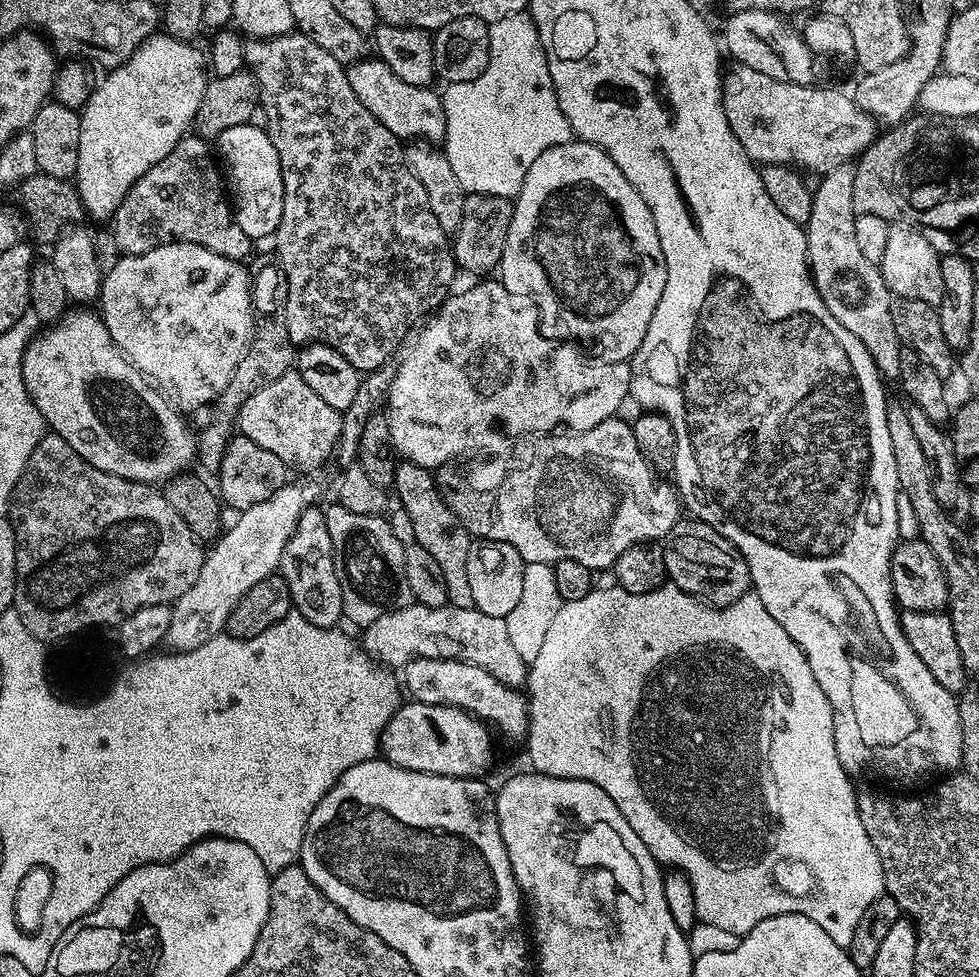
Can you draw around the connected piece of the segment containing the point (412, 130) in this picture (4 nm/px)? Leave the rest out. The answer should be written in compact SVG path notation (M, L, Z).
M379 58L357 60L347 69L347 73L350 90L354 90L358 102L362 102L362 106L366 106L366 110L370 110L370 114L374 114L374 118L378 118L378 122L382 122L382 126L390 130L390 134L394 134L402 142L427 140L429 144L439 145L443 141L446 134L446 114L441 93L435 92L435 87L423 88L410 86L410 82L402 82L402 78L398 78L398 74L394 74L394 70L390 70L390 66L386 66L386 62Z

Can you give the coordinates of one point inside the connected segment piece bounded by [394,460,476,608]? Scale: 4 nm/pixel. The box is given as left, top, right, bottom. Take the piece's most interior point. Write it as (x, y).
(436, 528)

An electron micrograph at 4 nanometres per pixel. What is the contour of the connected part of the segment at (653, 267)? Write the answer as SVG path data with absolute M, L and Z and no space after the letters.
M573 139L570 144L550 146L550 150L542 150L542 154L534 158L534 166L526 170L526 178L522 182L519 194L514 198L510 230L506 234L506 246L502 250L502 258L498 265L498 279L506 286L506 290L510 290L510 294L524 296L535 306L540 319L541 334L557 342L575 342L585 349L592 348L591 355L605 362L631 361L638 346L642 346L642 338L646 338L646 326L650 326L650 318L654 318L654 310L658 310L658 302L666 286L667 273L668 267L666 258L662 254L662 242L658 242L658 230L654 226L650 206L642 202L642 194L638 194L638 190L634 190L634 186L626 182L626 176L618 170L618 166L614 166L612 159L602 149L596 144Z

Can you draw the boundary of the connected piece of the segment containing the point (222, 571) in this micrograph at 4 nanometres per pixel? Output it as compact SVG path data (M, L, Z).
M294 480L284 483L277 492L270 494L270 498L266 498L266 502L243 509L237 515L240 517L229 528L227 525L219 539L207 549L194 586L190 586L190 590L171 605L170 626L164 635L164 644L171 651L194 650L202 646L202 642L210 642L210 638L221 635L234 606L238 606L246 590L250 590L250 586L258 586L262 578L279 569L286 542L290 542L298 518L306 509L313 507L320 496L320 488L314 481Z

